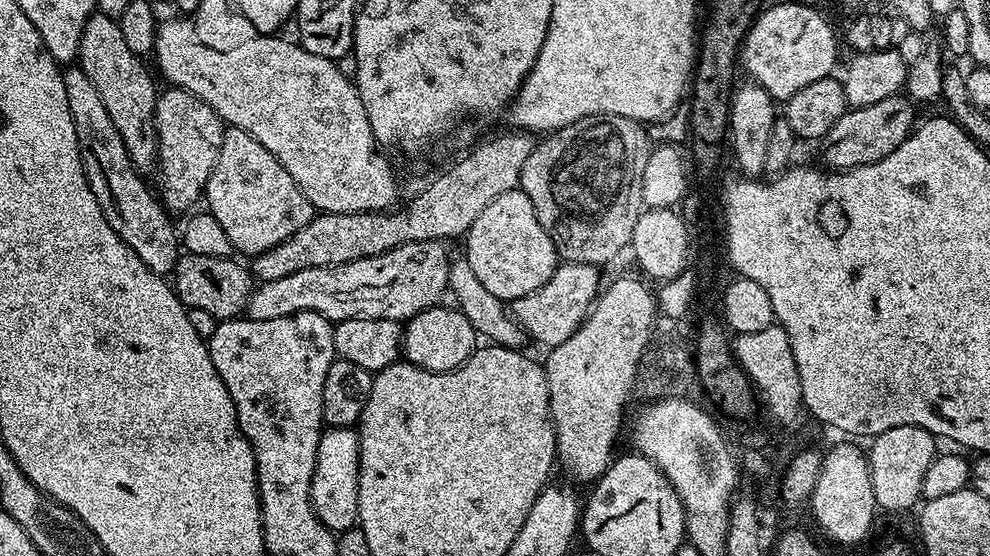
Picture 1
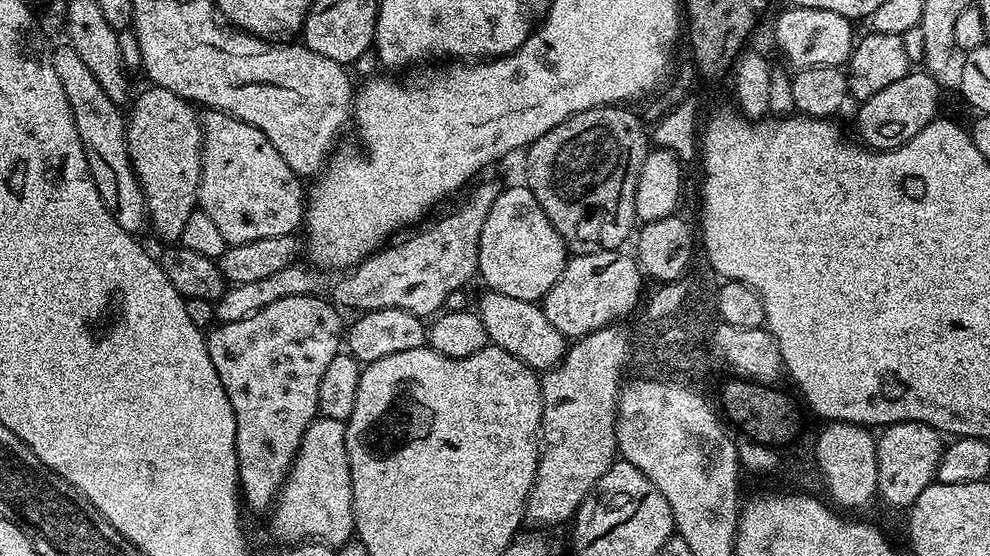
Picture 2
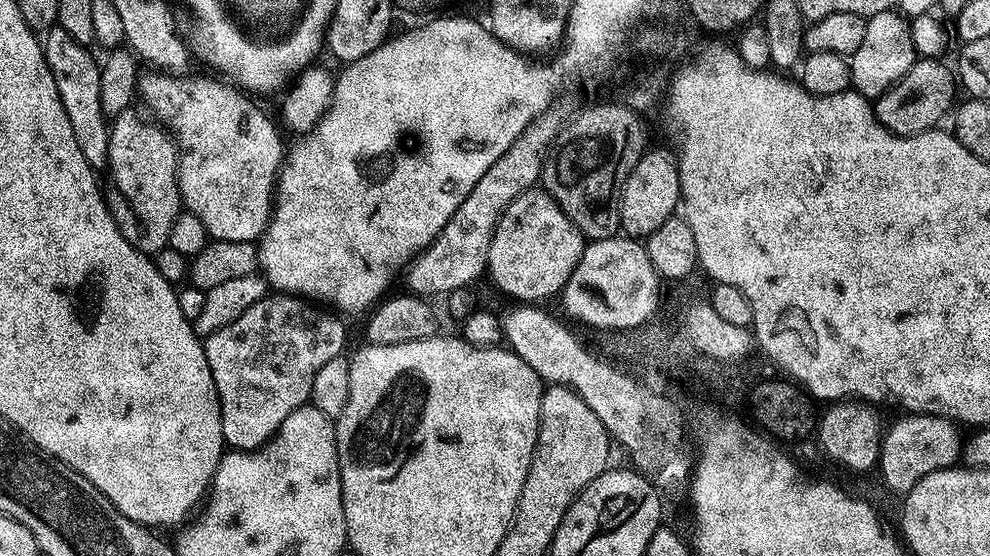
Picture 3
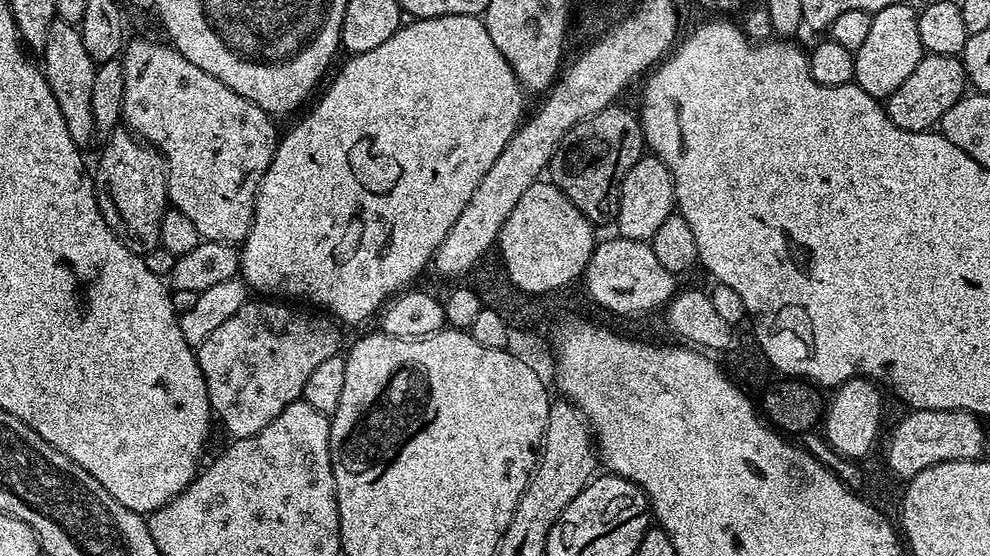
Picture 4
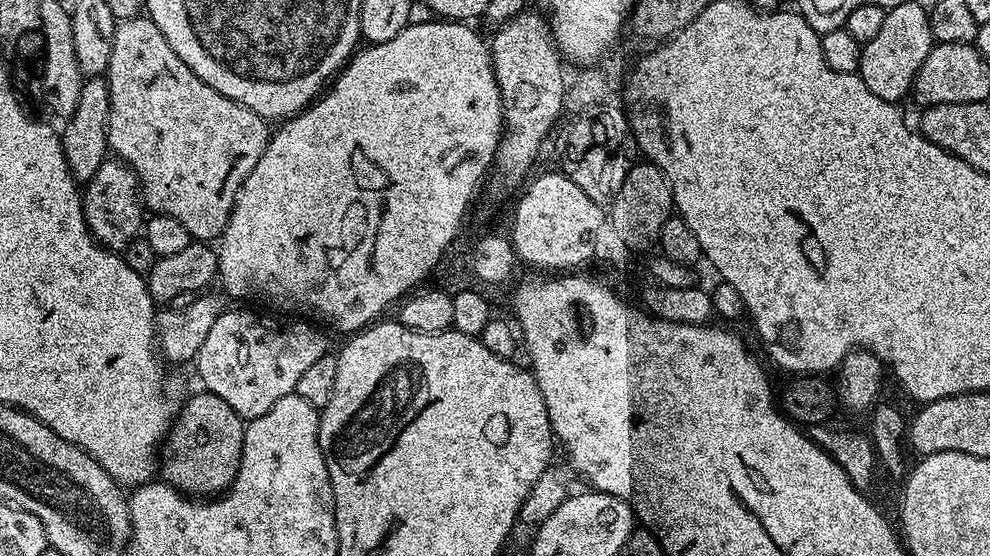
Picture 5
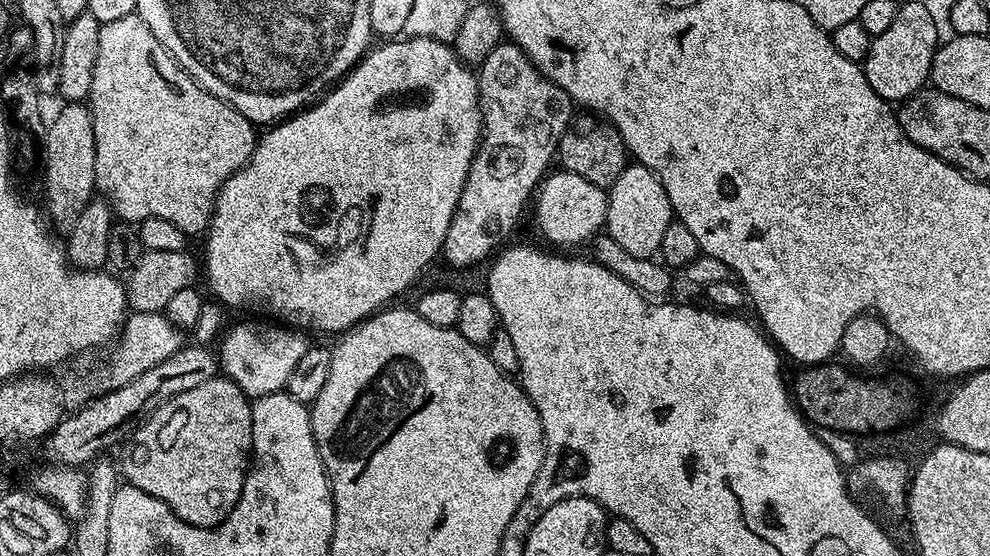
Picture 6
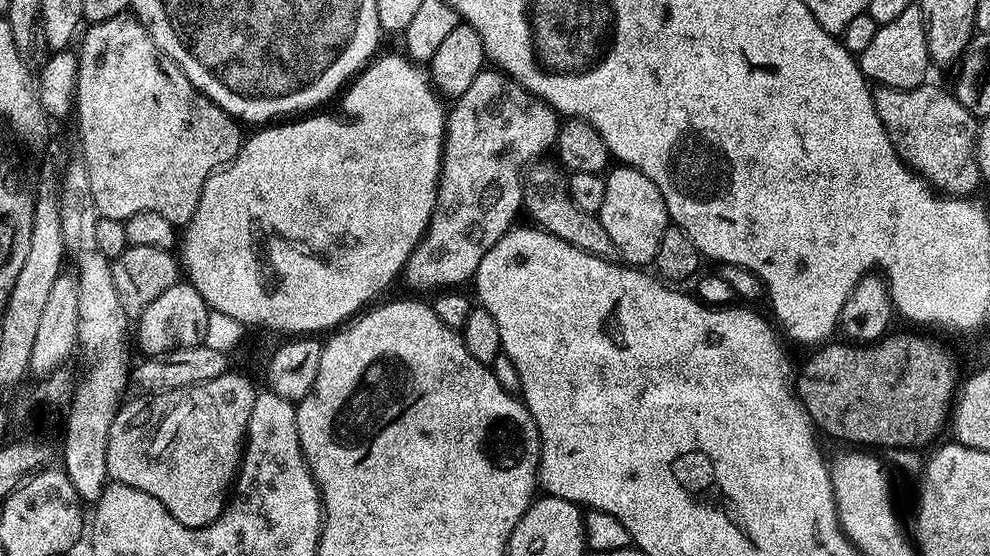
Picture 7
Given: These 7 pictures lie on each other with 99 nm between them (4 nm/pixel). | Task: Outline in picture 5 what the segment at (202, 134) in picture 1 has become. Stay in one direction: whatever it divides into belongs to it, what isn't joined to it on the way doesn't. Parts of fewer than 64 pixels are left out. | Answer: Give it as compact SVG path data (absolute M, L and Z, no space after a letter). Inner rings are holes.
M119 158L104 160L102 166L98 166L94 178L87 180L82 199L86 226L92 231L92 237L103 248L108 248L117 254L123 253L125 246L141 235L146 209L142 203L136 176L123 160Z

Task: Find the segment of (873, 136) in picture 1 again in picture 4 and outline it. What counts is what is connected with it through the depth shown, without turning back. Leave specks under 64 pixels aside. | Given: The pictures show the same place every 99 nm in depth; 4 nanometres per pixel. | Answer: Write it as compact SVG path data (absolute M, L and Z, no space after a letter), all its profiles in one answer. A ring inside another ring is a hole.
M926 54L914 66L910 73L910 78L894 90L886 101L886 111L888 117L902 130L911 132L926 132L935 129L939 125L942 114L954 106L961 96L966 92L966 77L964 74L964 64L959 56L934 56Z

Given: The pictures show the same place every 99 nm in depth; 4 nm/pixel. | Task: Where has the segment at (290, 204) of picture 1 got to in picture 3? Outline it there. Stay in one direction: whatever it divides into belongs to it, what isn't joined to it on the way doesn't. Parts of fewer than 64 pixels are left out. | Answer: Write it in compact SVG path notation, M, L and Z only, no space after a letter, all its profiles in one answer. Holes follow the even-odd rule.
M172 74L152 75L156 76L141 75L138 92L142 100L156 110L155 115L174 133L179 151L183 153L180 165L180 198L183 207L194 214L194 218L201 220L212 240L259 241L272 218L274 193L286 159L286 144L284 148L280 141L281 129L277 121L272 121L258 105L234 89L214 80L180 80L184 78Z

